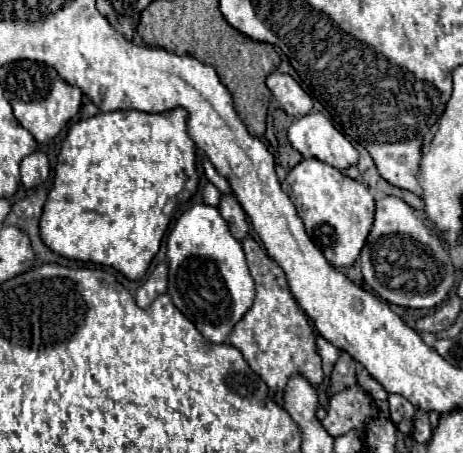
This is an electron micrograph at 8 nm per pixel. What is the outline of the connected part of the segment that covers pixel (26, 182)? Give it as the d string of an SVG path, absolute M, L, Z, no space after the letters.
M33 152L21 162L21 184L25 188L41 186L49 178L49 160L43 152Z

